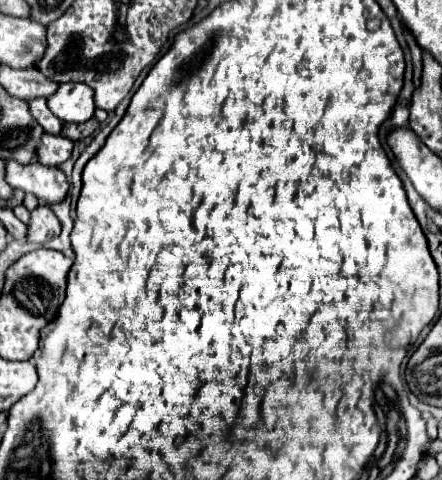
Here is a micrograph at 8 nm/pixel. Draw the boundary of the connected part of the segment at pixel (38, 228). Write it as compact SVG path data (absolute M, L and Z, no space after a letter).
M41 204L39 208L35 208L31 212L25 240L33 242L33 244L43 244L45 240L59 236L59 232L61 232L61 224L59 224L57 216L53 214L53 210L49 206Z

